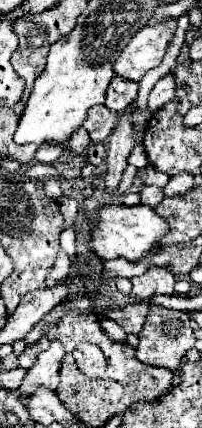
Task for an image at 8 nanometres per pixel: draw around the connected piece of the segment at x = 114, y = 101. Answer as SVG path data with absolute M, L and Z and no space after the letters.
M115 75L113 83L109 85L105 105L111 111L121 113L121 111L125 111L137 99L137 89L139 89L139 85L135 81L127 81L127 79L121 79L121 77Z

